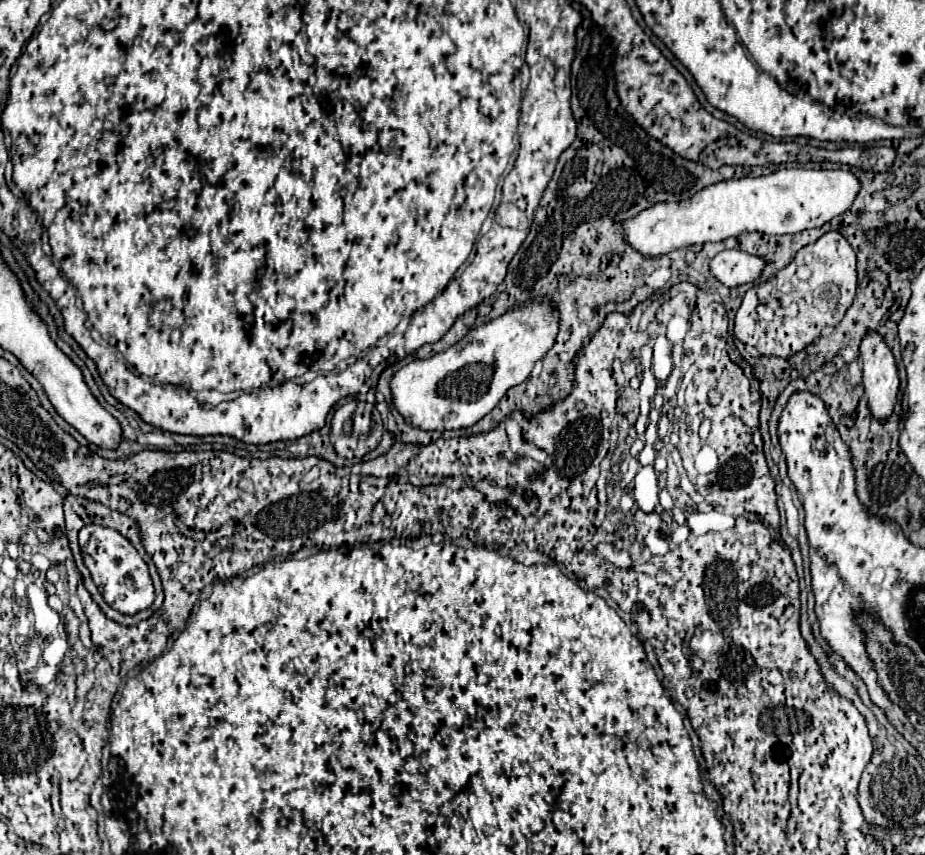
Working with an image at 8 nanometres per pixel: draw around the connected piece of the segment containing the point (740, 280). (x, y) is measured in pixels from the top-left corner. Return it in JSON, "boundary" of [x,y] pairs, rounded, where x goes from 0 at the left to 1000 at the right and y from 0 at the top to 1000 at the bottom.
{"boundary":[[[783,291],[768,305],[770,322],[785,336],[798,336],[822,324],[826,305],[800,291]]]}

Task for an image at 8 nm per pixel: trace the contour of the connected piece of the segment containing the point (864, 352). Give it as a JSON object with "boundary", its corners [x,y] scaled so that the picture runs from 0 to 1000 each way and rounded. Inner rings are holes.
{"boundary":[[[936,387],[930,399],[930,422],[934,427],[934,460],[945,488],[958,490],[971,462],[971,432],[964,408],[947,387]]]}

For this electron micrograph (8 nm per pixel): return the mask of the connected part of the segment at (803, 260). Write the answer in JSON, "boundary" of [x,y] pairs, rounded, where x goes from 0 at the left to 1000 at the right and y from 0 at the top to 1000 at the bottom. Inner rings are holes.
{"boundary":[[[895,270],[884,282],[867,289],[839,326],[843,326],[843,331],[850,329],[850,338],[841,345],[835,340],[835,350],[822,350],[822,333],[809,338],[796,366],[794,392],[802,401],[817,406],[822,415],[852,418],[874,406],[882,394],[886,394],[889,385],[902,382],[910,375],[925,345],[925,296],[910,273]],[[867,310],[878,319],[874,329],[865,329],[858,322]]]}

